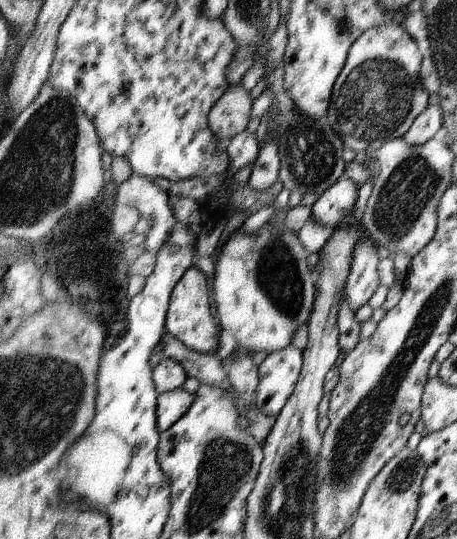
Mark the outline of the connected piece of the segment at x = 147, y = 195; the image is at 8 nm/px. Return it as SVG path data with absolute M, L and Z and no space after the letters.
M134 171L131 177L119 186L116 204L133 206L134 208L138 207L142 216L151 219L154 218L154 228L146 238L148 250L159 252L162 247L165 247L175 226L178 224L176 214L174 214L174 210L172 210L172 206L170 206L170 202L168 202L169 193L169 191L163 190L162 186L158 186L153 178L138 174Z

